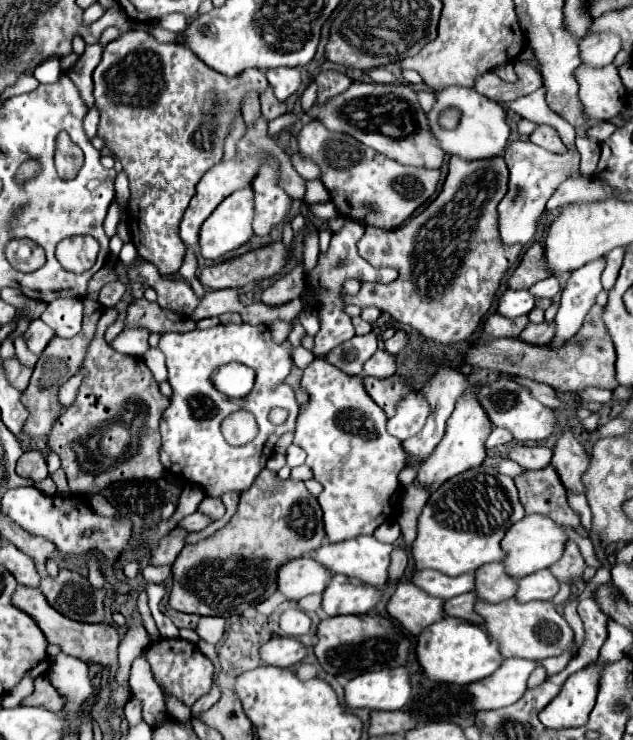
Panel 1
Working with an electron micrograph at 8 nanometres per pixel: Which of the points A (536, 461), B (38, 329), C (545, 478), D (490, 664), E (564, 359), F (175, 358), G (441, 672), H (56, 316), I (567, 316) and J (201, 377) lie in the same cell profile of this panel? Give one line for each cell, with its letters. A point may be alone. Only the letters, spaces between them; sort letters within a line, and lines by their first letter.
A
B
C
D G
E
F J
H
I

